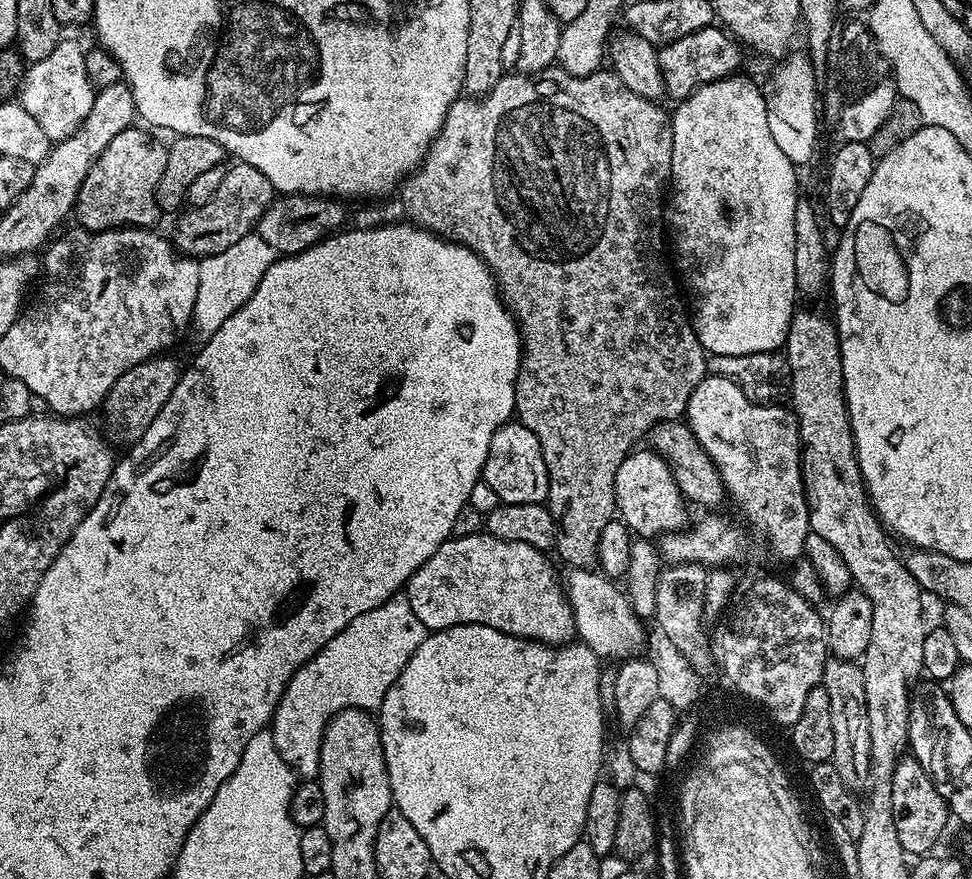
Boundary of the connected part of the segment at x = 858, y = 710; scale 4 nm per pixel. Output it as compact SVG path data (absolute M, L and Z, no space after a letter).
M829 657L824 664L821 687L830 699L830 714L834 725L833 758L836 770L846 786L863 791L871 781L872 747L870 746L870 717L867 715L865 676L860 665L843 657Z

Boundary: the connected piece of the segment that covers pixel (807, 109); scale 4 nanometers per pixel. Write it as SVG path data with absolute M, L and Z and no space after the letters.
M789 53L783 57L768 80L768 86L764 88L764 101L767 104L767 117L769 119L770 134L773 135L774 142L786 158L797 166L803 166L814 156L818 144L818 118L820 119L820 85L818 86L818 73L814 71L812 60L807 53Z

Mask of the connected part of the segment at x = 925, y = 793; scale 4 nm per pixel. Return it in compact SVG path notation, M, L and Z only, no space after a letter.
M905 755L898 762L892 775L892 809L894 810L894 830L898 830L898 842L906 853L920 858L931 853L940 840L944 827L950 821L948 804L938 794L934 782L928 777L928 771L920 765L915 756Z

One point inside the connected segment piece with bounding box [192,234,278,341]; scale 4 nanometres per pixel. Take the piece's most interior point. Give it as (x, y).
(226, 280)

